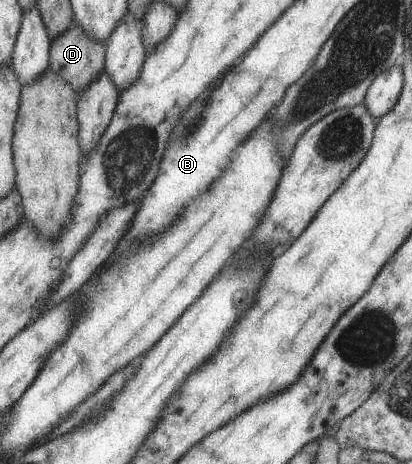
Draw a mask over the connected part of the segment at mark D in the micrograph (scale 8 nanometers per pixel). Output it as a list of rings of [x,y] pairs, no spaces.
[[[76,23],[57,39],[50,39],[49,67],[77,94],[104,71],[104,44],[89,37]]]

